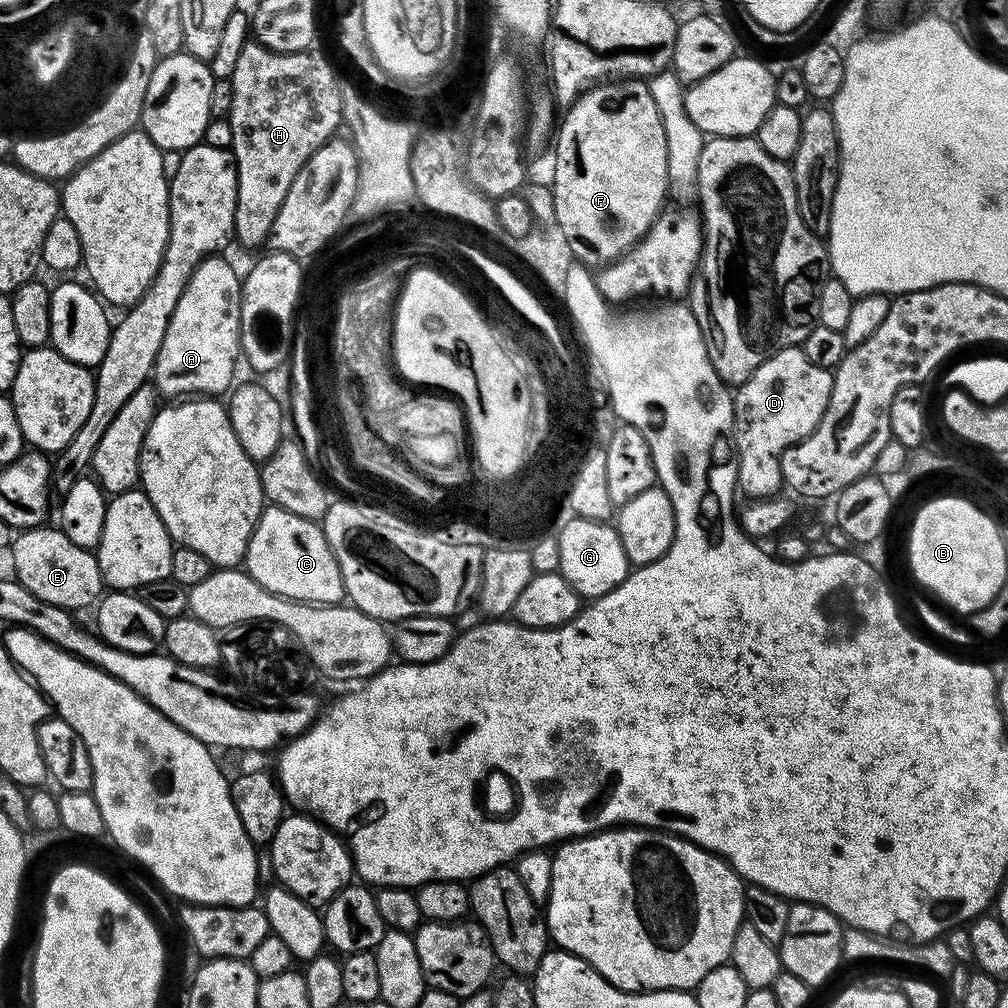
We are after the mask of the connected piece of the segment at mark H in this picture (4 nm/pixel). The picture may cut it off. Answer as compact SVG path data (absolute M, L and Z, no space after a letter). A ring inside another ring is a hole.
M249 42L242 46L242 54L238 54L238 62L234 62L234 70L230 77L234 90L234 102L226 117L232 131L232 156L236 159L238 174L238 202L234 206L235 243L244 248L260 248L269 243L274 226L274 218L278 218L278 210L282 210L282 202L286 202L286 190L290 190L290 182L298 178L298 170L306 166L310 154L321 148L325 142L333 139L342 128L343 102L340 93L341 77L336 77L332 64L316 50L306 52L270 52L266 46Z

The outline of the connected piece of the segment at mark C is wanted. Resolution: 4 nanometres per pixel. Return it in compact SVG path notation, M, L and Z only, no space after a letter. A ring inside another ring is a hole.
M268 506L260 513L260 521L248 543L246 571L266 590L285 596L287 600L302 600L305 604L338 604L346 596L342 574L326 542L323 527L317 521L298 518L298 514L290 514L290 510L285 508Z

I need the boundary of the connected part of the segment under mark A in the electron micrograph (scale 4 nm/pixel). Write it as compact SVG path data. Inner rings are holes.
M220 254L208 256L201 264L198 265L198 267L196 267L194 274L190 278L190 282L186 286L186 290L182 294L182 298L178 298L178 306L174 306L174 314L166 326L166 338L162 338L162 350L158 350L156 366L152 369L152 375L150 377L151 383L154 385L157 393L159 393L161 397L172 396L168 398L184 398L189 394L199 394L204 398L220 398L233 387L234 379L232 380L232 375L236 372L236 359L239 361L242 356L240 347L240 297L242 276L240 272L238 274L234 269L232 269L230 261L223 260L222 257L223 255Z

